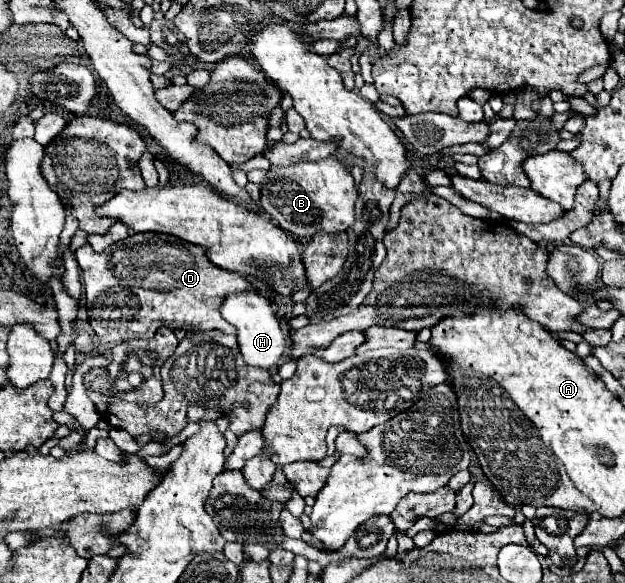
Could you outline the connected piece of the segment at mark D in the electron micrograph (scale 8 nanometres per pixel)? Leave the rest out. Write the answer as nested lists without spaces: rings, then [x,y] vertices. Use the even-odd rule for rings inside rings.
[[[133,233],[129,241],[115,243],[107,251],[93,251],[91,245],[83,245],[75,251],[79,261],[85,295],[87,295],[87,315],[93,331],[103,343],[123,343],[127,339],[151,339],[159,327],[187,327],[191,331],[209,331],[219,329],[223,333],[235,333],[219,313],[223,299],[231,291],[257,291],[257,287],[247,281],[243,275],[235,271],[221,269],[213,265],[205,249],[199,245],[191,245],[187,241],[175,239],[171,235],[157,235],[157,233]]]

